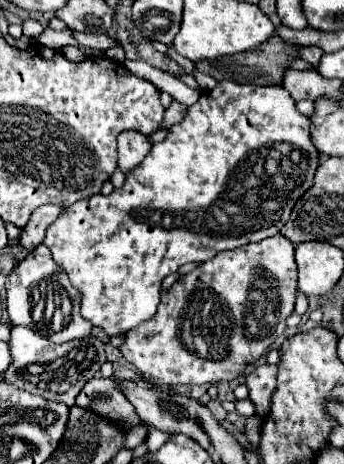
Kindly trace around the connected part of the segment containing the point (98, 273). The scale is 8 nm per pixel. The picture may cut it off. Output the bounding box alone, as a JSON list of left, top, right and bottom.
[43,81,319,337]

